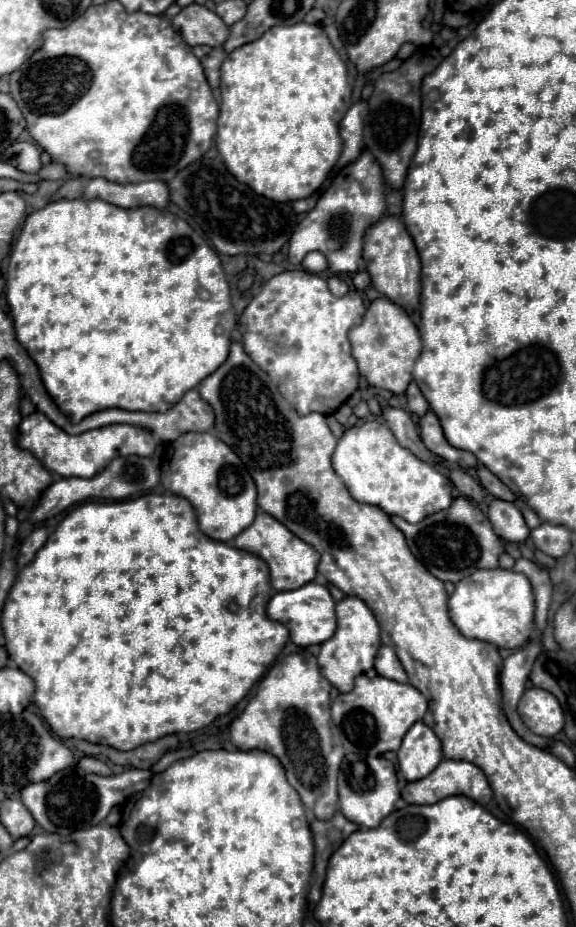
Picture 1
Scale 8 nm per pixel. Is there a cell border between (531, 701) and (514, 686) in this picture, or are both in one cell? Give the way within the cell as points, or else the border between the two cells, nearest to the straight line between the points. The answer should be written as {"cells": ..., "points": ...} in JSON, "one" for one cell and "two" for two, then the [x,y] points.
{"cells":"two","points":[[528,686],[518,702],[517,713],[521,716],[523,723],[535,735],[553,739]]}

